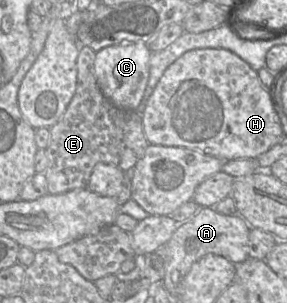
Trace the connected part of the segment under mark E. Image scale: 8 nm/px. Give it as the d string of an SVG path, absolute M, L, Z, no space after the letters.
M80 46L76 91L63 116L49 128L50 141L45 149L48 165L43 173L49 194L87 188L97 163L113 164L123 171L132 169L149 145L140 112L120 109L102 94L94 74L95 56L90 47Z

